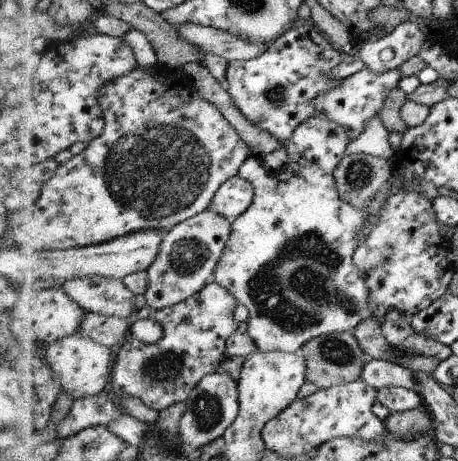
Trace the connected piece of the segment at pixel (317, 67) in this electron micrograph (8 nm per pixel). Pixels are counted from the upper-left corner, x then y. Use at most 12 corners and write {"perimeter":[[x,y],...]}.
{"perimeter":[[312,21],[231,61],[235,104],[278,146],[342,84]]}

